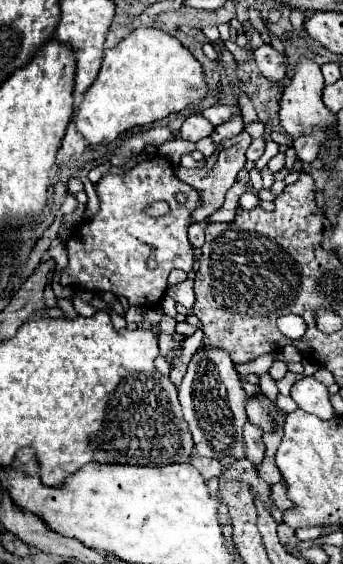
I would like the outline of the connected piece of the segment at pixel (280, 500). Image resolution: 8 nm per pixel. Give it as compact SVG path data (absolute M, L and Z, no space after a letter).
M278 483L278 485L272 487L272 499L274 499L276 507L278 507L282 513L288 511L288 509L294 509L292 501L290 501L288 495L286 495L286 485L284 485L284 483Z

